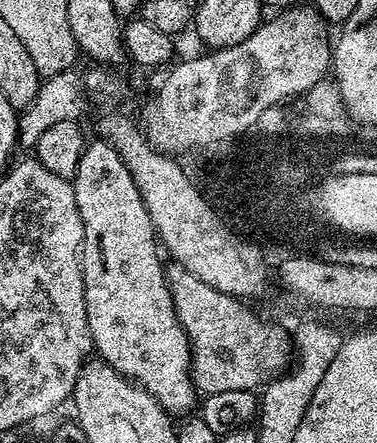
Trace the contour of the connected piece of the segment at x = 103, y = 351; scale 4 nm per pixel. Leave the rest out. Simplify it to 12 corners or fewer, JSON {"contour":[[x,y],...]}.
{"contour":[[116,149],[71,179],[99,357],[170,416],[198,399],[156,225]]}

